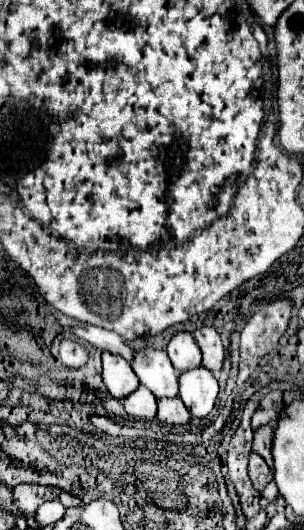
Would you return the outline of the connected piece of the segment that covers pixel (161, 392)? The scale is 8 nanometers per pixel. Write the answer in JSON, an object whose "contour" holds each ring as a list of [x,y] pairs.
{"contour":[[[146,348],[136,352],[132,368],[140,378],[140,384],[146,386],[156,398],[178,396],[178,372],[164,350]]]}

